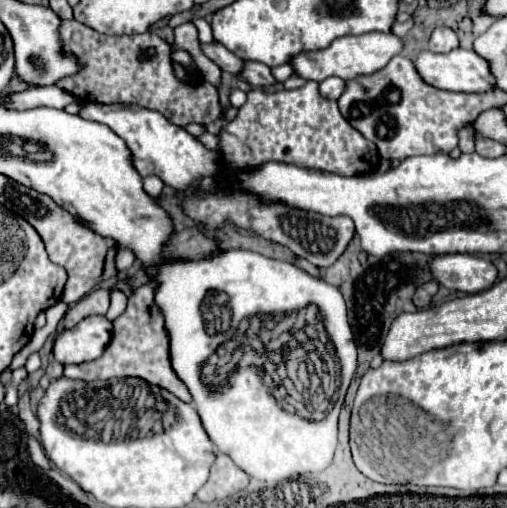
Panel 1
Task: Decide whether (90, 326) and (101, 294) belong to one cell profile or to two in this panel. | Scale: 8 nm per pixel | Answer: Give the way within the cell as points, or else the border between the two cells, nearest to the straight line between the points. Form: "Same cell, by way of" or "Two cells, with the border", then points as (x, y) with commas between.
Two cells, with the border (64, 329), (72, 329), (85, 317), (93, 315), (105, 316)

